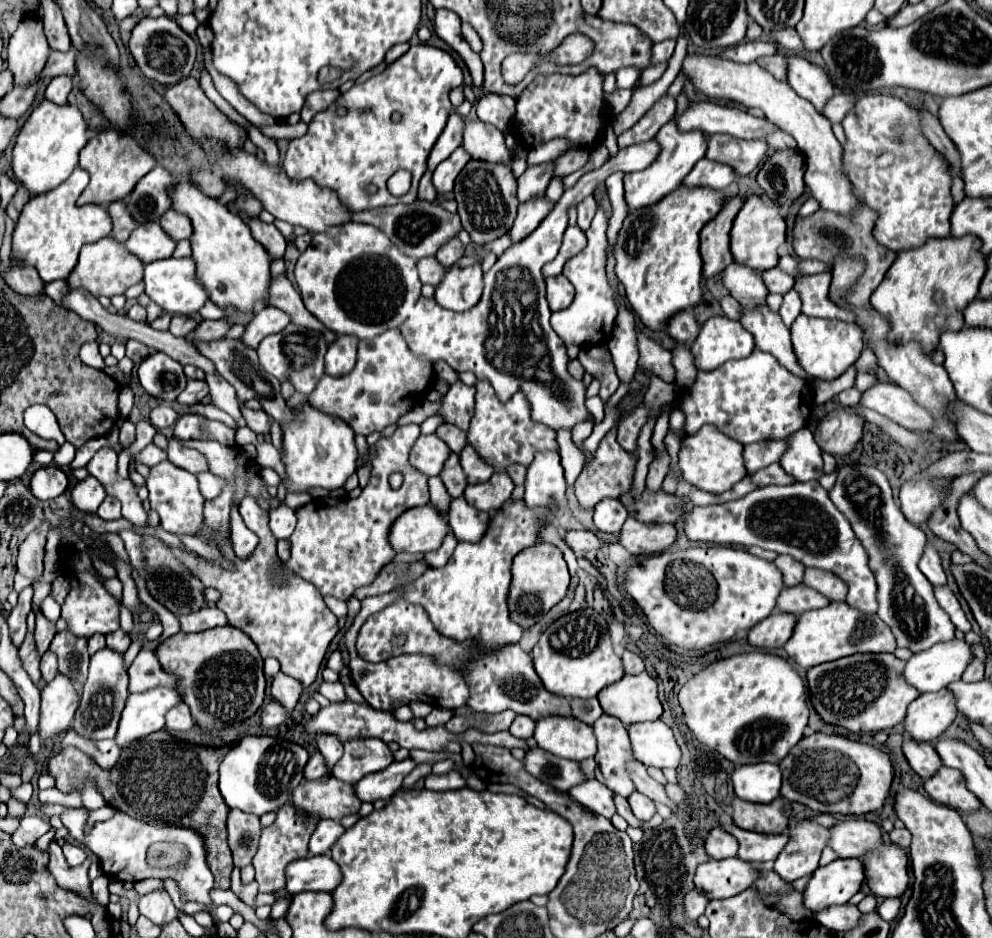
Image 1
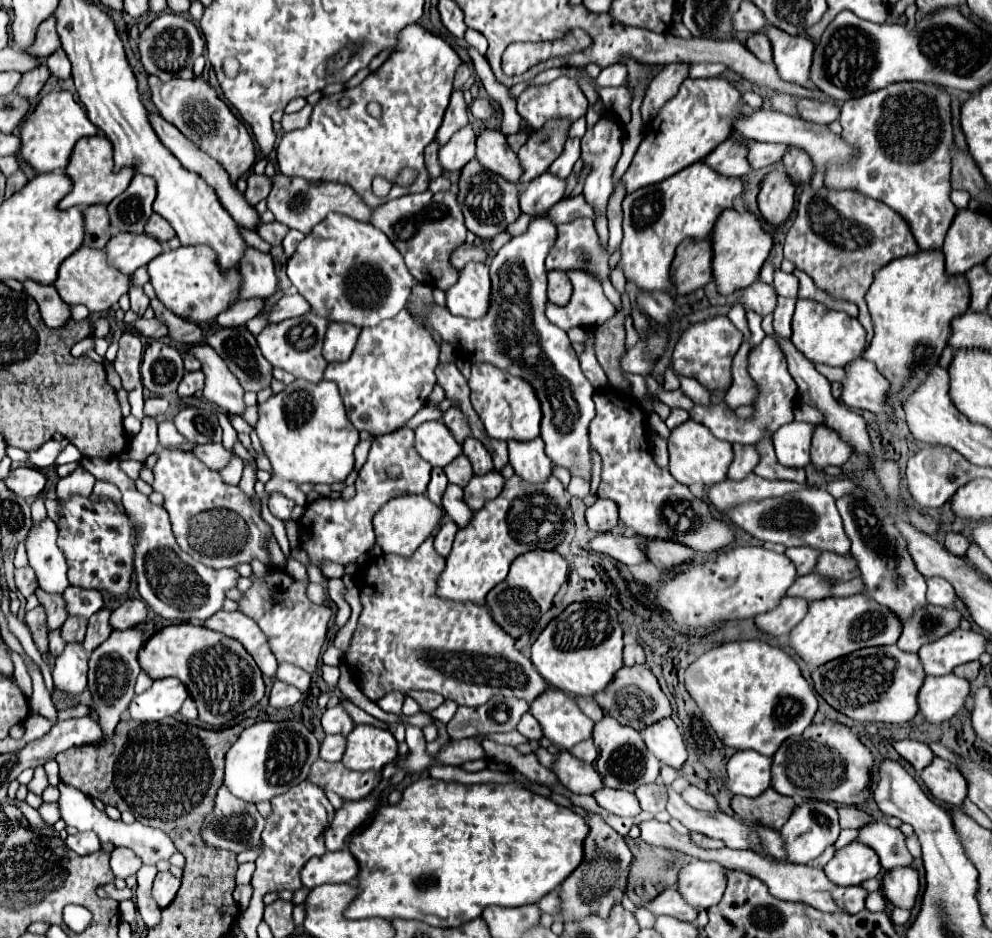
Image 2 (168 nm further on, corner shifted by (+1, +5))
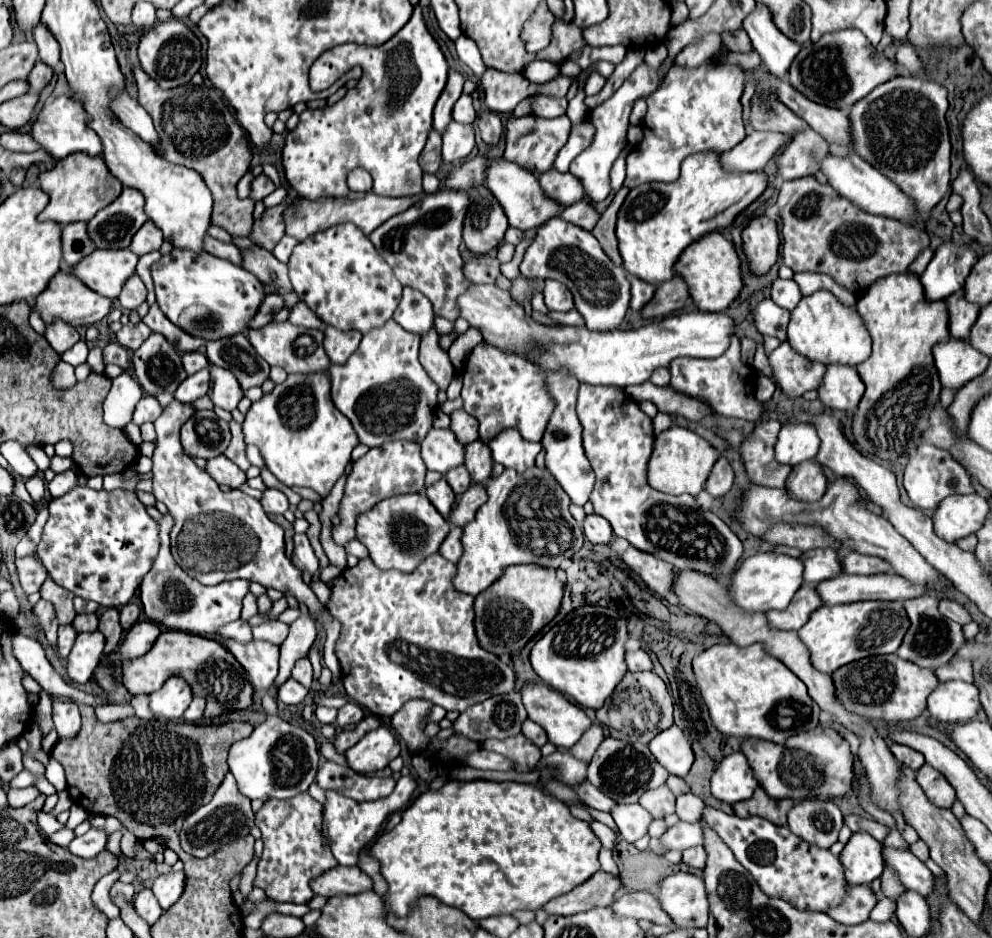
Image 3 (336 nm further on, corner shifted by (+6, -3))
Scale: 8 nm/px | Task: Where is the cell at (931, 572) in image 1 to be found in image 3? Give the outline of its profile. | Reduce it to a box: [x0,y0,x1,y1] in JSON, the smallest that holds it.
[939,599,971,625]

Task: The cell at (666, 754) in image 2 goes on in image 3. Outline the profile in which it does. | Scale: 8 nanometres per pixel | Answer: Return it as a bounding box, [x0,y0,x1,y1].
[649,725,693,777]

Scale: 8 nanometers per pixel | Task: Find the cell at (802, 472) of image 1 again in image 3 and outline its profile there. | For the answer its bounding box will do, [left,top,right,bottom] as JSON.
[775,425,819,465]

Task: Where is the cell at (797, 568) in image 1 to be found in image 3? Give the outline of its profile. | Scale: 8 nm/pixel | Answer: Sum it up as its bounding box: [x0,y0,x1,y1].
[799,549,841,585]

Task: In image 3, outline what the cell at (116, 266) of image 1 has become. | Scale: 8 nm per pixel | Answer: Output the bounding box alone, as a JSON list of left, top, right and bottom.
[35,271,113,327]

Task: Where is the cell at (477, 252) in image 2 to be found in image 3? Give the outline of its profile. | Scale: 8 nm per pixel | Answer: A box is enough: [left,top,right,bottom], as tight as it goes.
[463,255,501,283]

